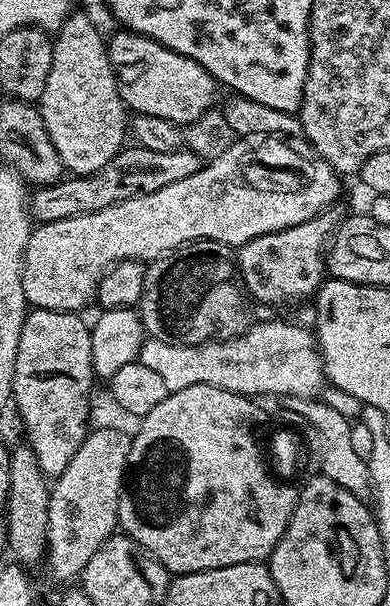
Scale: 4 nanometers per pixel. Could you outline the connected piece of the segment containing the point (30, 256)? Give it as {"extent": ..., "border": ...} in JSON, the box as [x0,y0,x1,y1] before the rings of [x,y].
{"extent":[22,134,343,312],"border":[[[265,134],[242,136],[226,152],[192,172],[192,176],[176,180],[176,184],[168,184],[168,188],[160,188],[160,192],[132,196],[132,200],[120,200],[120,204],[100,208],[100,212],[35,225],[31,229],[22,264],[27,303],[40,310],[82,312],[89,302],[95,301],[98,285],[107,270],[124,260],[146,264],[186,242],[198,242],[202,238],[240,248],[256,236],[314,221],[314,217],[337,203],[334,201],[342,190],[343,179],[323,158],[305,158],[290,146],[293,145],[289,141],[271,141]]]}

